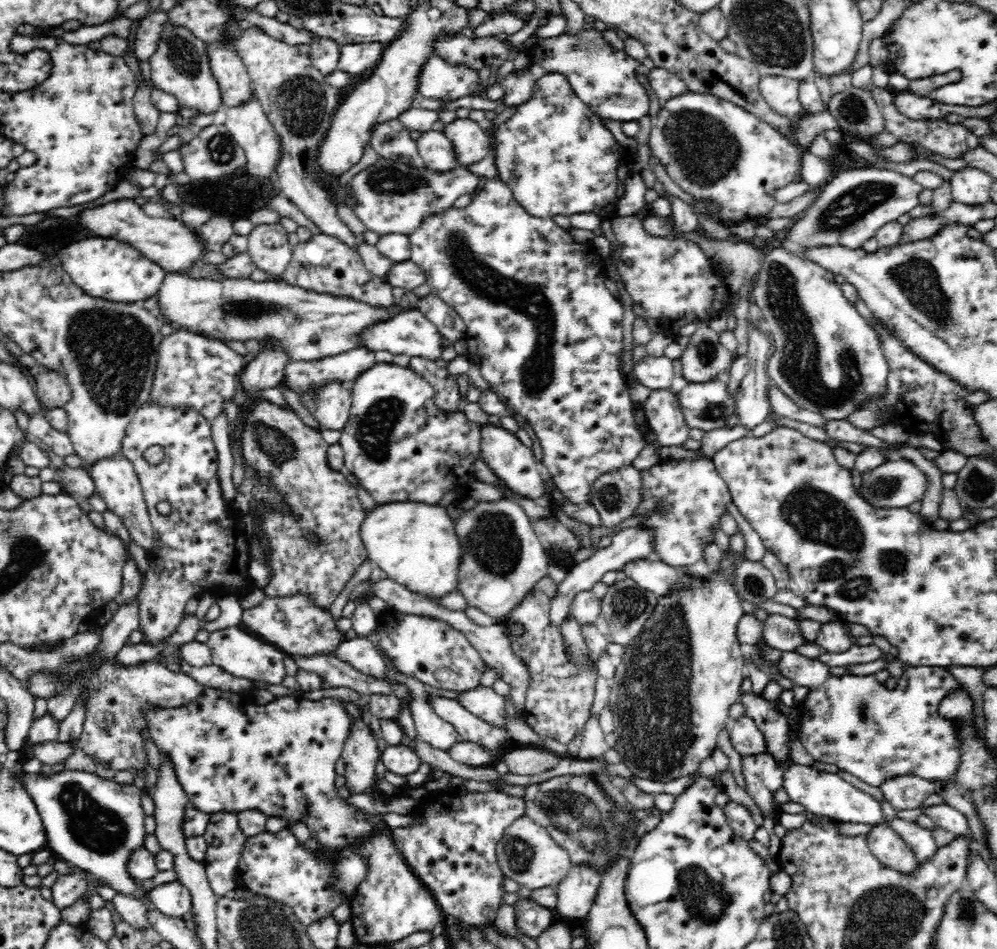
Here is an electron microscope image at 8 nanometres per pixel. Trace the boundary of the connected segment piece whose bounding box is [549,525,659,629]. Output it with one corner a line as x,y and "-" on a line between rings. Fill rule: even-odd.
634,526
623,529
622,532
616,532
611,536
609,546
598,548
590,554
586,560
575,564
568,570
568,574
558,585
556,594
551,598
550,606
550,627
558,629
566,617
571,616
572,604
574,598
583,591
592,591
593,586
601,580
608,572
612,570
621,571
624,564
630,560
638,558
657,559
658,553
654,551
654,531
650,527

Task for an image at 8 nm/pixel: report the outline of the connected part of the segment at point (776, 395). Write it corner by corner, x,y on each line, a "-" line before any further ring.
770,385
768,390
768,400
771,410
779,416
796,420
796,422
806,422
810,426
826,429
829,420
817,412
800,408
791,398
788,398
776,385

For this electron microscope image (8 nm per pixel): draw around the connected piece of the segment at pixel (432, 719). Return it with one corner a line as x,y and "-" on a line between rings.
399,671
397,679
410,691
412,718
416,723
418,738
427,742
432,748
442,751
450,750
461,739
461,736
453,724
442,720
430,707
428,686

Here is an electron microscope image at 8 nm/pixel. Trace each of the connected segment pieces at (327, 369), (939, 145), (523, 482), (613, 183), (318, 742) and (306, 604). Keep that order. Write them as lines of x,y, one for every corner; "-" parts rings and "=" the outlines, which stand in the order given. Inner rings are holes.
366,347
350,349
339,356
327,357
315,362
290,363
285,367
284,377
294,392
306,389
315,391
322,383
338,379
352,387
353,380
377,363
374,351
=
870,66
862,69
860,76
854,80
854,86
870,93
870,97
875,100
880,111
886,118
887,131
898,136
900,142
905,142
909,146
917,142
928,149
928,151
940,153
940,155
946,158
956,159
960,158
966,150
972,150
972,148
977,148
981,144
981,138
974,135
972,130
964,124
948,124
945,120
914,121
909,120
906,116
900,115
895,106
896,92
876,86
873,81
873,72
=
490,424
482,426
482,442
480,444
482,460
492,469
492,472
503,484
514,494
536,500
546,496
547,490
545,487
544,474
540,472
540,463
536,460
536,455
533,449
526,446
512,432
506,431
503,427
498,427
=
552,74
538,80
534,97
517,106
512,117
498,126
496,137
497,172
512,191
516,202
530,216
551,218
586,212
597,215
614,212
621,186
616,166
622,164
627,156
618,147
614,134
602,125
601,118
574,95
563,75
=
206,686
207,692
193,704
158,710
150,706
143,713
150,736
159,751
170,755
174,761
178,779
188,795
190,806
207,813
220,811
242,812
258,809
268,816
285,816
289,825
302,819
309,826
311,836
320,842
320,850
333,855
336,853
340,864
336,866
334,883
338,889
354,894
358,883
366,874
366,863
354,852
356,844
363,837
377,834
377,826
369,823
370,814
364,814
347,806
344,799
336,795
334,764
340,760
344,744
352,734
354,717
350,715
347,704
332,698
322,698
319,702
304,700
291,694
285,698
275,698
265,706
247,704
242,694
224,692
=
271,597
255,608
243,610
240,627
273,644
288,655
313,655
314,653
332,653
342,643
345,636
340,636
335,629
335,621
324,609
314,607
306,597

